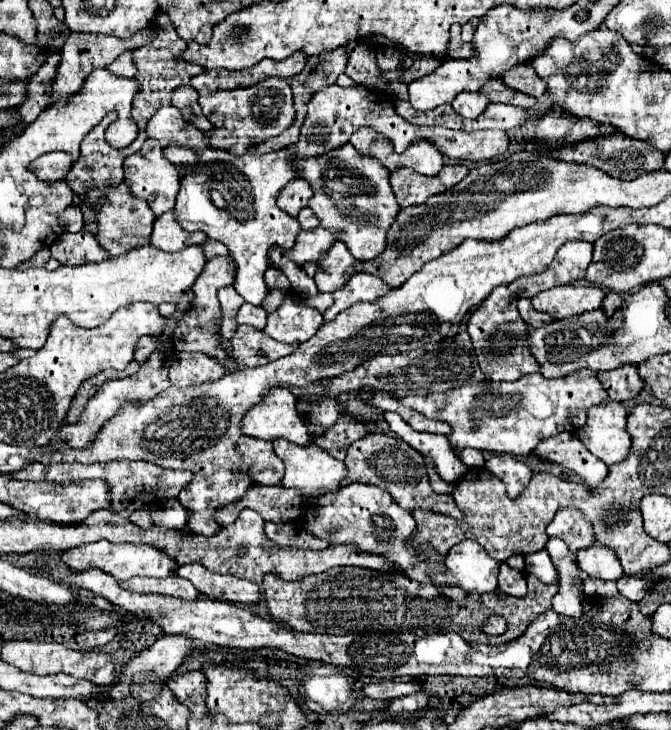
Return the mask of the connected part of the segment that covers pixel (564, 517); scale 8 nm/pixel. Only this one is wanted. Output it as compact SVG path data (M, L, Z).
M563 508L563 512L557 512L553 522L547 526L547 536L561 538L573 556L593 542L591 524L587 524L587 520L583 520L575 508Z

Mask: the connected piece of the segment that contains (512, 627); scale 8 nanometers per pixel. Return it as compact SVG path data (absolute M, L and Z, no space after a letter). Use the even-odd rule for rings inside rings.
M355 566L331 568L331 570L323 572L323 574L307 576L307 578L303 578L303 580L299 580L299 582L283 582L283 580L279 580L279 578L275 578L275 576L271 576L271 578L273 578L273 582L269 584L271 588L265 588L265 584L263 584L263 592L265 592L265 600L267 600L267 606L269 606L269 612L271 612L271 616L273 616L275 620L281 620L283 624L287 624L289 628L295 628L297 632L315 632L315 634L351 634L351 632L413 632L415 636L427 636L427 634L435 634L435 632L457 632L463 640L467 640L467 642L481 642L481 644L505 644L505 642L511 642L511 640L519 638L521 634L525 634L527 626L529 626L529 624L531 624L539 614L543 614L543 612L551 610L551 598L553 598L553 596L557 594L557 590L559 590L559 582L543 584L537 576L527 576L529 592L527 592L527 596L523 596L523 598L507 596L507 594L505 594L505 592L501 592L501 590L487 592L487 594L469 592L469 594L467 594L467 602L465 602L465 606L461 606L461 604L457 604L457 602L453 602L453 600L445 598L445 596L443 596L443 594L441 594L433 584L419 584L417 580L411 580L411 578L407 578L407 576L403 576L403 574L393 574L393 572L375 572L375 570L367 570L367 568L355 568ZM491 614L499 614L499 616L503 616L503 618L507 620L509 628L507 628L507 632L505 632L505 634L501 634L501 636L487 636L485 632L481 632L481 624L483 624L483 622L487 620L487 616L491 616Z

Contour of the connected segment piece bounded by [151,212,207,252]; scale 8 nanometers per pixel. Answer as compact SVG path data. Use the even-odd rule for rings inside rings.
M173 212L159 216L155 220L153 232L151 232L151 244L163 252L179 252L181 248L187 248L191 244L201 244L203 238L207 238L207 236L203 236L203 232L183 230L177 224Z

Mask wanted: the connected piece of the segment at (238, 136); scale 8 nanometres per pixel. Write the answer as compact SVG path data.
M267 78L255 86L241 90L237 88L227 92L215 92L211 96L201 96L199 104L203 108L203 116L213 124L213 130L205 134L205 144L211 148L227 150L233 156L243 156L259 142L279 136L279 132L287 130L295 120L291 86L287 80L277 78Z

